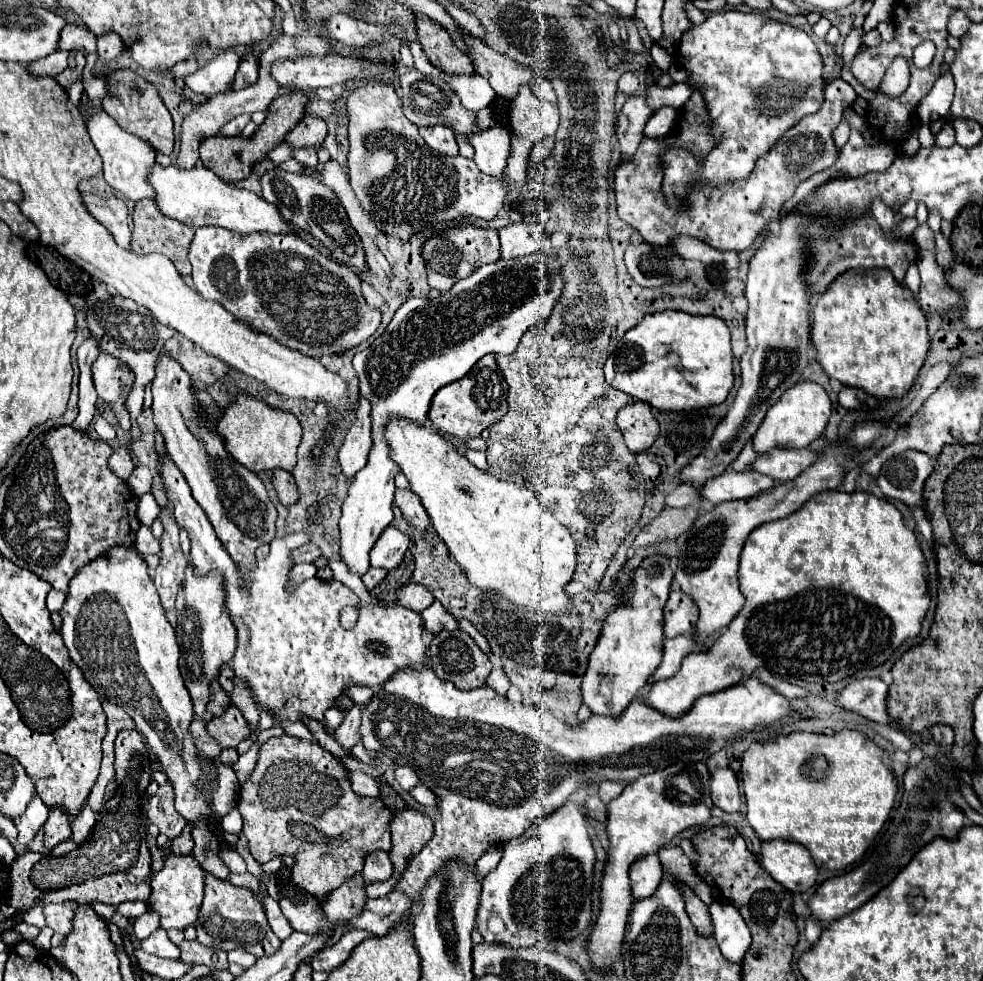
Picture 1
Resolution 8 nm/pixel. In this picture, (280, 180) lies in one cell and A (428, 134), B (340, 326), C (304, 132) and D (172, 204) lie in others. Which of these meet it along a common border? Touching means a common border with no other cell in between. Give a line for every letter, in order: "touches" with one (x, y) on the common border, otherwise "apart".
A: apart
B: touches (344, 265)
C: apart
D: touches (279, 210)

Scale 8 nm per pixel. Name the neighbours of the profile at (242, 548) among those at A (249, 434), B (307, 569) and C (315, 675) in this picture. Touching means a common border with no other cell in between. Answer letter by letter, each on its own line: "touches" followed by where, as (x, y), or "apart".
A: touches (228, 452)
B: apart
C: touches (208, 518)

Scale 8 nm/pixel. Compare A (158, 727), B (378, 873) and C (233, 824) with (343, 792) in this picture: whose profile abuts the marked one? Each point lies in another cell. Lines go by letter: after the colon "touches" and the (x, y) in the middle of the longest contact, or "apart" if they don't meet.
A: touches (239, 795)
B: touches (369, 854)
C: touches (241, 818)

